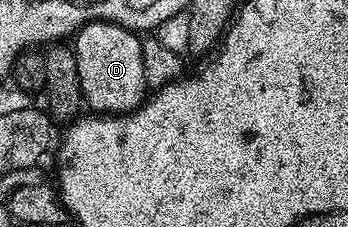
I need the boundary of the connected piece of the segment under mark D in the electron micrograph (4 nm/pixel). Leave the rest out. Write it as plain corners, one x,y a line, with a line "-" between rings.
89,21
74,34
73,48
79,89
86,108
91,108
88,110
99,115
122,115
143,104
149,88
142,62
142,40
136,30
121,27
115,21

